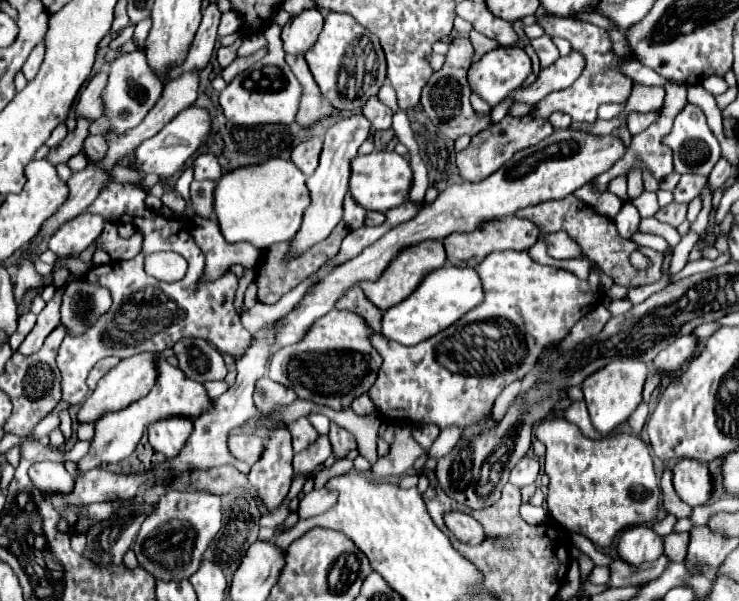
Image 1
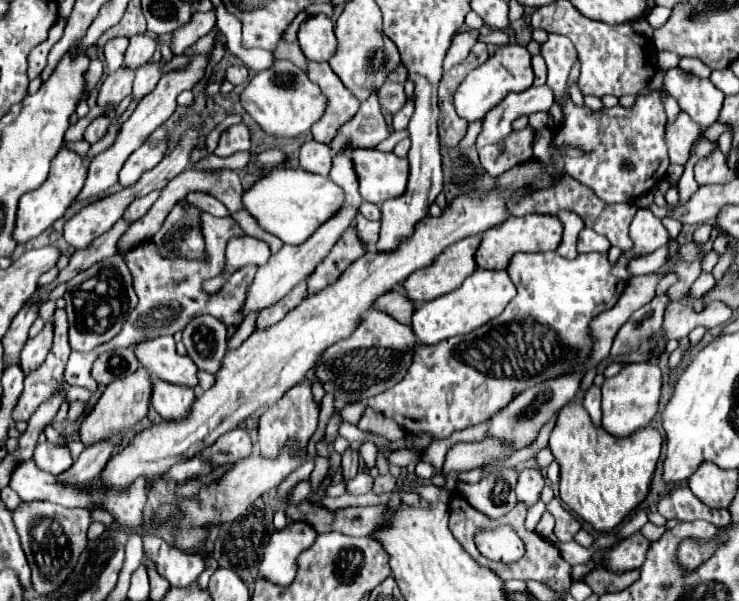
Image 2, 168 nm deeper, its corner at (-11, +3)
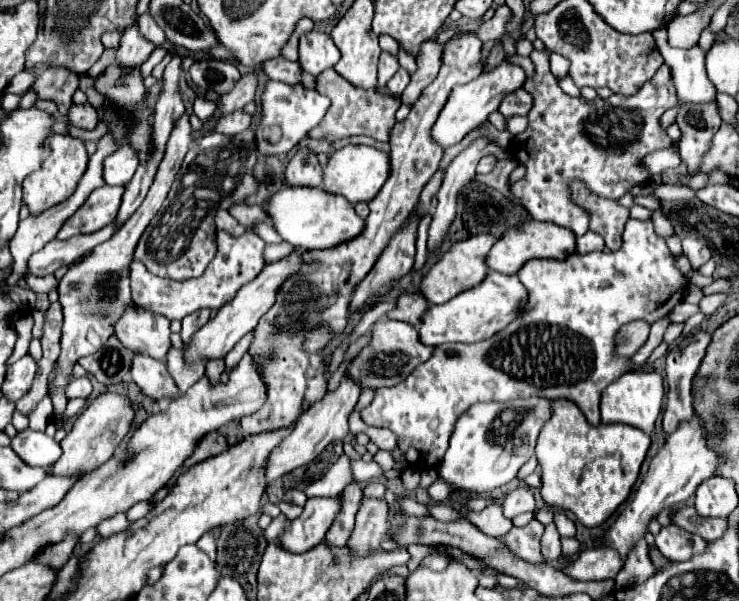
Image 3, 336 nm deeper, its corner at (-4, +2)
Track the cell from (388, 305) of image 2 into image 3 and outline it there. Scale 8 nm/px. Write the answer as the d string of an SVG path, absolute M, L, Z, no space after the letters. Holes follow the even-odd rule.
M402 293L398 299L396 299L396 307L392 311L386 313L388 319L396 319L396 321L404 321L404 323L410 323L412 327L420 327L420 317L422 313L428 309L428 301L418 295L418 293Z

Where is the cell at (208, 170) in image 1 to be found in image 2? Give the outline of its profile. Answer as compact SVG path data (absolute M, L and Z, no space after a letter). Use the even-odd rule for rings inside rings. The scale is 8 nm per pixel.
M235 124L235 126L229 126L227 130L221 132L219 146L215 148L215 154L217 156L231 156L239 150L249 150L249 148L251 148L249 128L245 124Z

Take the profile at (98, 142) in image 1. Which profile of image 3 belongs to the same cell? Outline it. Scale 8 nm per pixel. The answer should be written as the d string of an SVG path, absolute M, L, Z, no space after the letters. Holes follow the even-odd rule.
M72 105L68 121L80 129L94 129L98 123L98 113L92 105Z

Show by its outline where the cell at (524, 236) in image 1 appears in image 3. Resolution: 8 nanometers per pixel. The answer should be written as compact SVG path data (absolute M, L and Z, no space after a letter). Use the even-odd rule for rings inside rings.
M528 219L524 223L520 223L514 229L508 229L496 243L494 247L488 251L486 255L486 265L498 273L504 275L516 275L516 271L530 259L538 259L538 257L552 257L552 259L562 259L568 253L576 251L576 237L572 231L552 223L552 221L536 221L536 219Z

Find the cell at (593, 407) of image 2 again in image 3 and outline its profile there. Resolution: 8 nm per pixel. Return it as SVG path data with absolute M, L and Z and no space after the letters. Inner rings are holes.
M630 219L625 225L622 240L622 249L614 253L570 253L564 259L536 259L524 263L524 267L518 271L518 279L528 291L526 309L514 321L510 321L504 331L498 331L486 341L436 345L432 357L416 367L404 383L384 387L374 393L372 403L362 409L364 423L394 431L400 437L398 447L406 453L408 463L416 469L436 467L442 461L458 417L478 401L502 403L532 395L570 399L580 407L590 425L598 425L602 389L632 367L630 359L614 355L614 335L618 327L634 319L654 323L656 319L668 315L668 311L672 311L672 307L684 299L686 291L686 277L674 267L674 257L666 247L666 241L656 235L652 221ZM492 363L512 363L512 377L504 369L492 369Z

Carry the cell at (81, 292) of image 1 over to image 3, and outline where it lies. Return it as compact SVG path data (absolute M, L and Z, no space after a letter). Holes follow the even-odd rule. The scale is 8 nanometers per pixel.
M186 113L184 117L180 117L180 121L176 123L176 129L172 131L172 137L168 139L166 155L164 155L164 159L158 167L158 173L156 173L154 183L148 191L148 197L144 199L140 209L104 245L98 245L84 259L70 265L68 273L60 279L58 295L60 295L60 303L62 303L62 311L64 311L62 341L60 341L62 343L62 353L58 357L58 367L54 371L56 375L52 379L48 395L52 395L58 389L66 389L72 383L72 367L78 363L80 357L96 353L106 343L106 339L114 333L116 321L124 315L124 309L132 303L132 297L130 297L130 263L134 259L136 245L138 245L146 225L152 221L152 217L162 207L164 197L168 195L168 191L174 183L174 177L180 169L180 163L182 163L184 155L188 153L188 149L192 145L190 131L192 129L190 129L190 123L188 123L188 113Z

